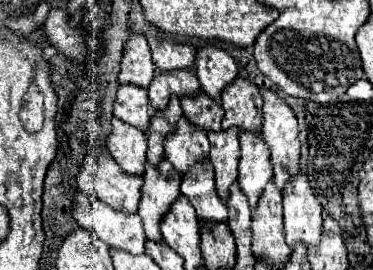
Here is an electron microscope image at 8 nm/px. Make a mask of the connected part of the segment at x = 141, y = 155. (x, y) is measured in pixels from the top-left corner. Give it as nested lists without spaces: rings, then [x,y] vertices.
[[[113,116],[111,120],[111,134],[107,136],[107,150],[117,160],[117,164],[129,174],[143,174],[145,170],[145,152],[147,152],[147,138],[143,130],[129,126]]]

